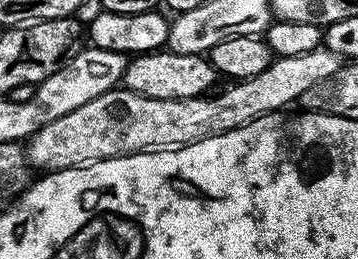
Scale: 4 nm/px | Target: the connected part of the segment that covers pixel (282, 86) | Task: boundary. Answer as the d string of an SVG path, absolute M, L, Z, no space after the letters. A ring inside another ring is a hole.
M323 46L310 50L310 54L294 54L294 58L278 56L272 65L262 74L249 80L238 80L229 83L225 92L195 96L194 98L146 98L142 94L134 94L129 88L117 86L111 92L102 94L86 106L78 106L78 110L70 110L70 114L62 114L54 122L42 126L26 141L28 161L33 169L44 168L48 172L61 172L67 168L82 168L85 164L93 164L95 160L109 160L115 156L129 156L139 152L158 152L165 148L181 148L184 144L193 144L201 136L216 136L220 132L229 132L235 128L246 126L263 116L271 116L273 112L287 109L287 104L295 105L310 86L322 82L322 78L330 78L342 66L342 58Z

